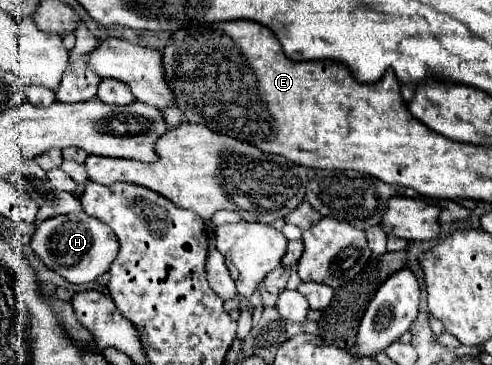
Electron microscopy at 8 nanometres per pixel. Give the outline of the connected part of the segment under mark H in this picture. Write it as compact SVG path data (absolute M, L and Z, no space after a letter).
M85 212L67 214L63 218L51 218L43 222L31 238L31 248L43 260L43 264L73 284L93 282L95 278L105 274L111 262L115 260L115 254L119 252L117 244L119 242L115 234L111 234L111 228L87 216Z

